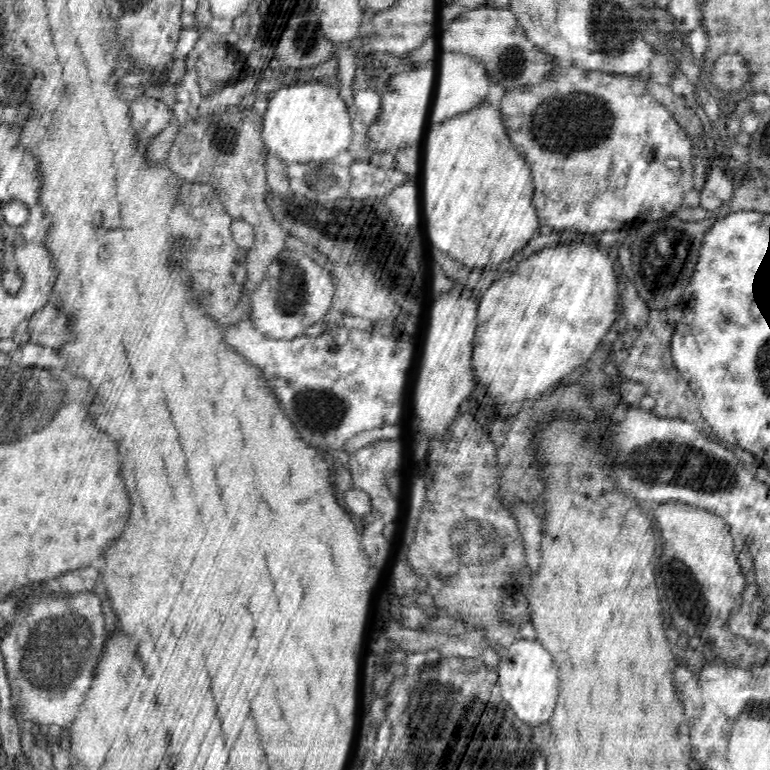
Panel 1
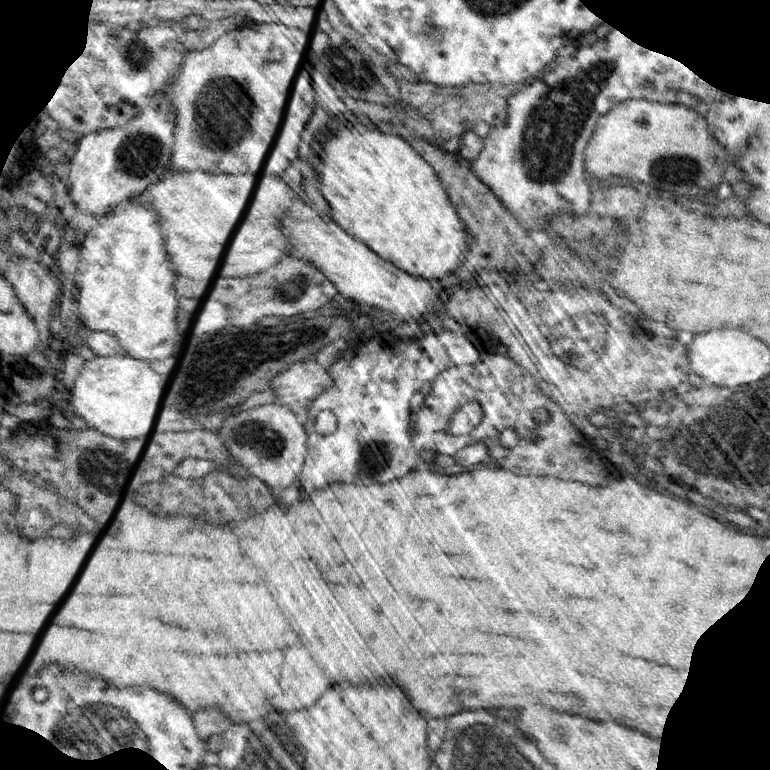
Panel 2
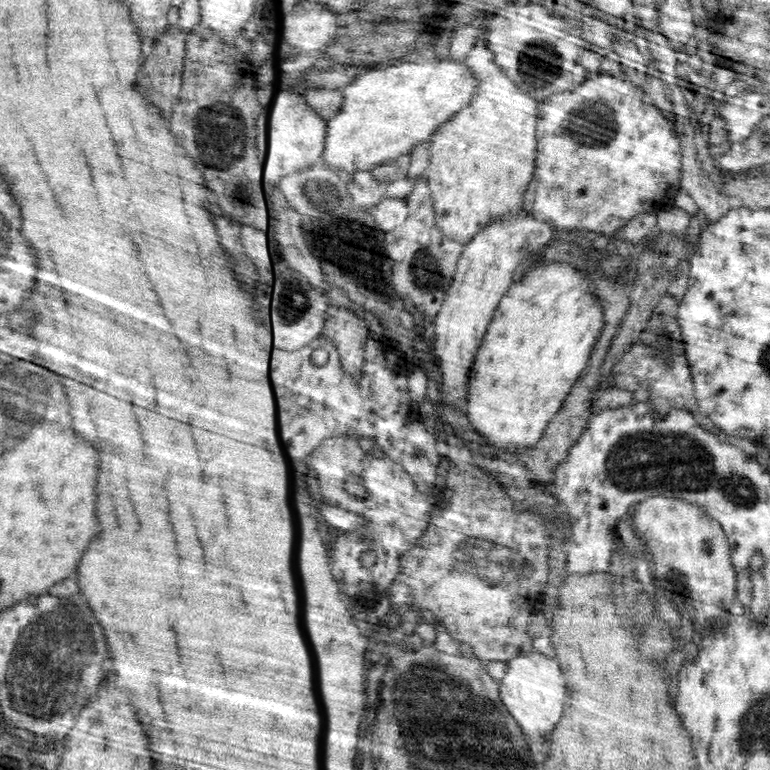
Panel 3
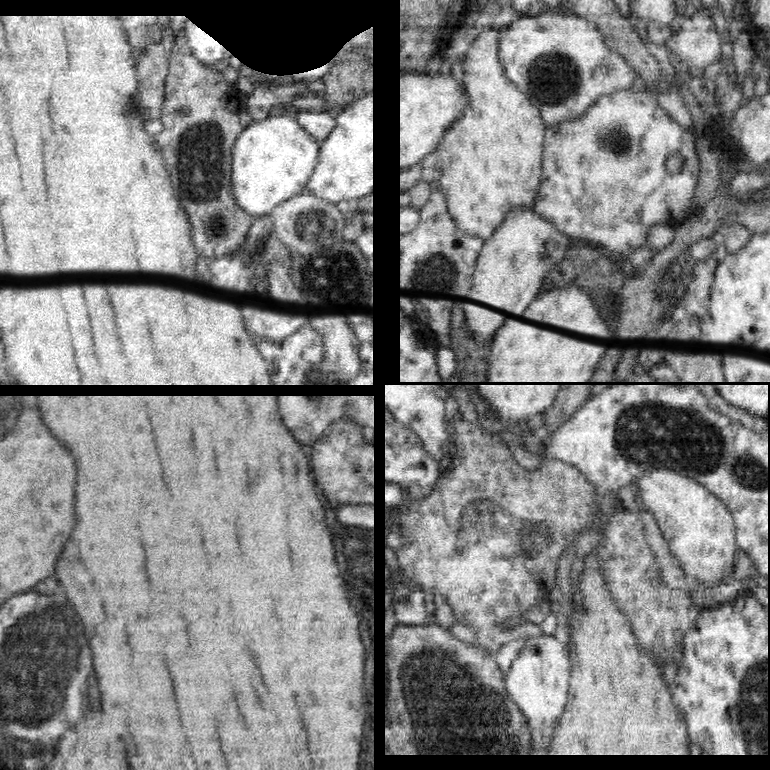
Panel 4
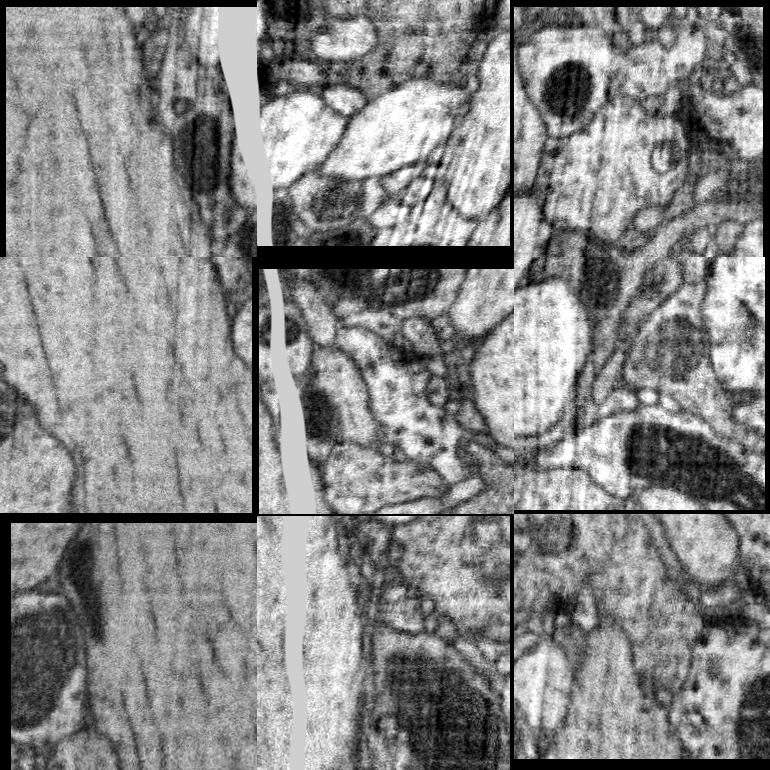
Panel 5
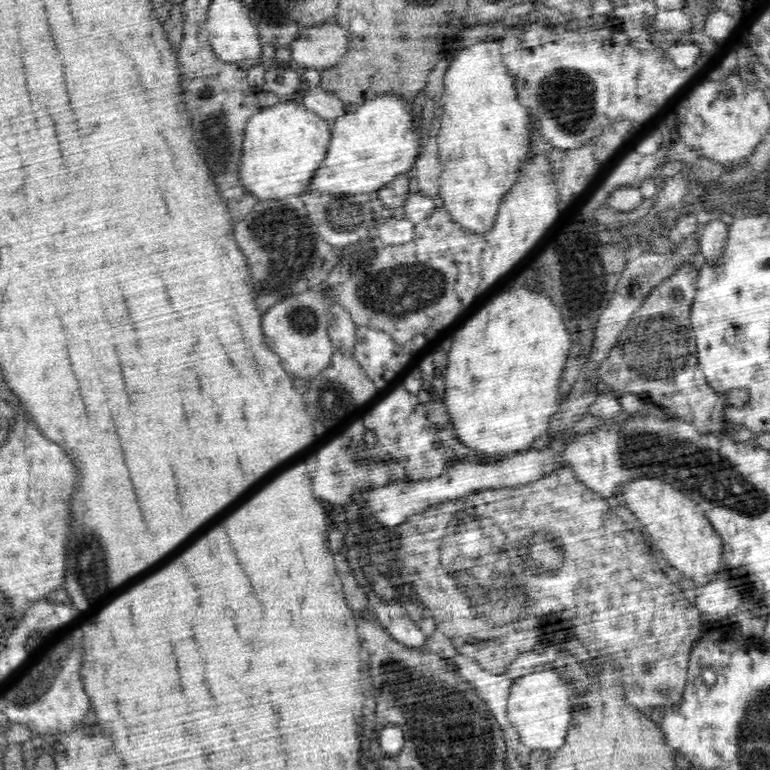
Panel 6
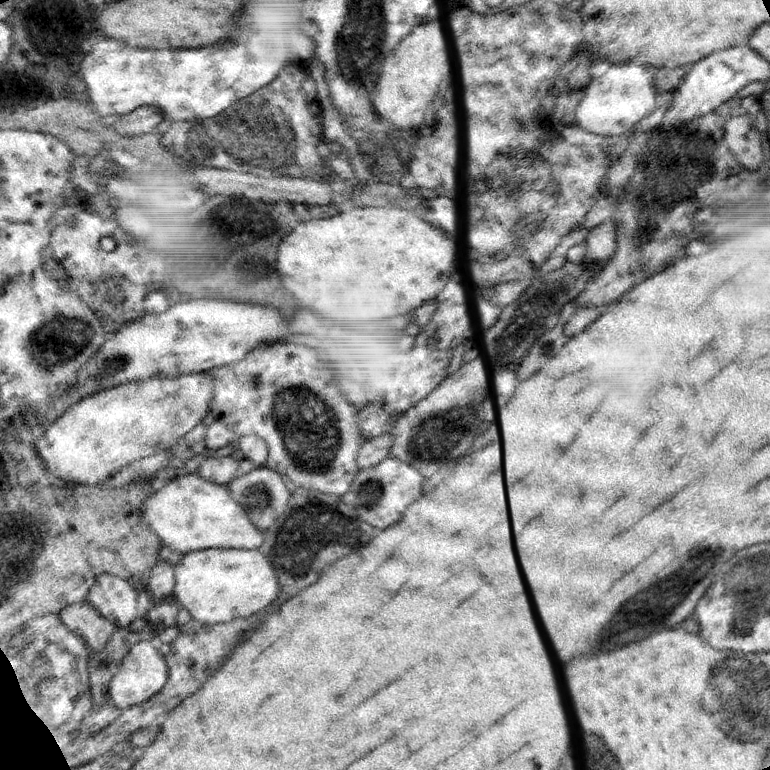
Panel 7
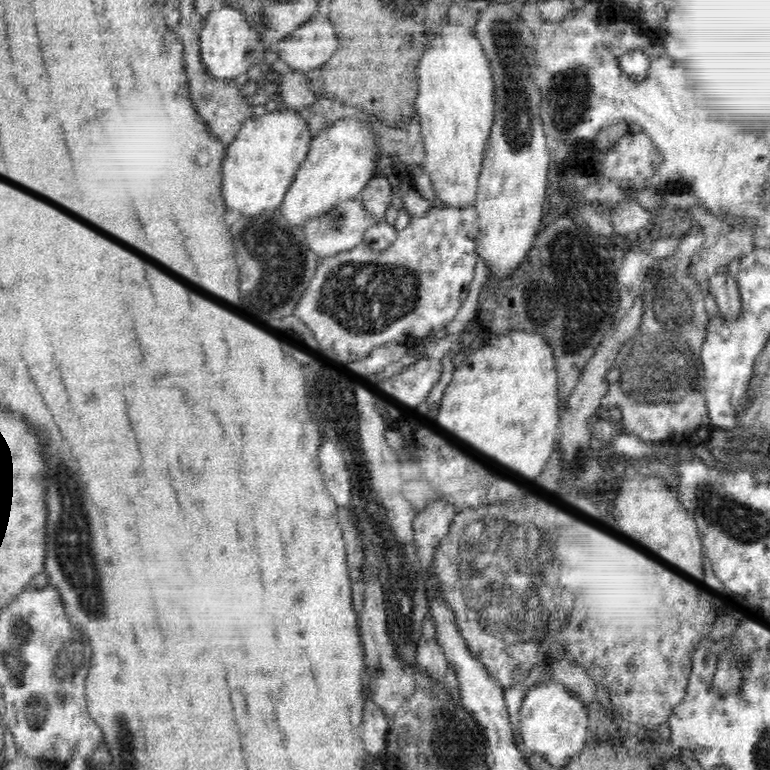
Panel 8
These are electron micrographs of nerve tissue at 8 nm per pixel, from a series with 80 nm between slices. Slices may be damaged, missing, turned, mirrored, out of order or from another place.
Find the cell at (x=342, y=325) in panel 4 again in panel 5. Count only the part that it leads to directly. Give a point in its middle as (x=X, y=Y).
(x=335, y=409)

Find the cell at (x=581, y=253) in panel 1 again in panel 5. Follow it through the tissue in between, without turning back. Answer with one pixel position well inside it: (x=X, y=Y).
(x=519, y=364)

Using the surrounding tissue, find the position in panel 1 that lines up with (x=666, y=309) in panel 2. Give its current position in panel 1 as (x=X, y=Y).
(x=553, y=609)

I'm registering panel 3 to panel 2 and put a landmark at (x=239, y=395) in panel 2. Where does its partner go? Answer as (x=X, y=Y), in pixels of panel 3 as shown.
(x=324, y=267)

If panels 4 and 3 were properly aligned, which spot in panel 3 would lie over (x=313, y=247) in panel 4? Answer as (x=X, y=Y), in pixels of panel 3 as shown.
(x=331, y=222)

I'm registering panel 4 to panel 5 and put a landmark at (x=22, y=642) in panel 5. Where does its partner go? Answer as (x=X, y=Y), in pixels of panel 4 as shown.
(x=23, y=642)

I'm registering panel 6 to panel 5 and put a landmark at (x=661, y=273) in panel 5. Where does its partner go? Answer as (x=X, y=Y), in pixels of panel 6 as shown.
(x=643, y=271)

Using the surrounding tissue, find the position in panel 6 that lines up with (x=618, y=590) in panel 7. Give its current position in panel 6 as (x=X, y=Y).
(x=113, y=536)

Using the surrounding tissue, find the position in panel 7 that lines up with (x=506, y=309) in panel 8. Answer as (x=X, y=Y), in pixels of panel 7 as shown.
(x=276, y=300)

